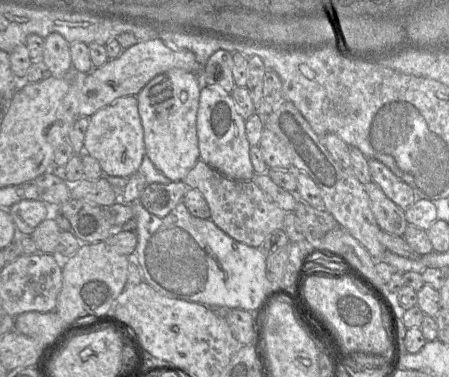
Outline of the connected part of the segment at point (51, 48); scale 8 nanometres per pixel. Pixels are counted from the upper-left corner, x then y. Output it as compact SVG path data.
M51 33L44 39L41 60L51 76L61 77L73 74L69 43L58 33Z

